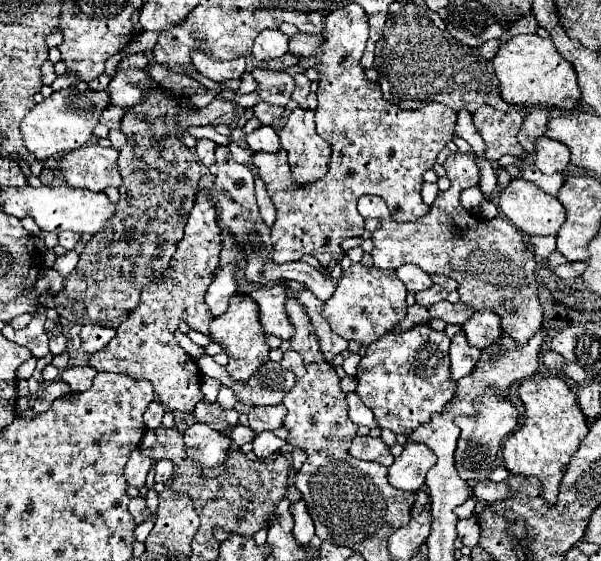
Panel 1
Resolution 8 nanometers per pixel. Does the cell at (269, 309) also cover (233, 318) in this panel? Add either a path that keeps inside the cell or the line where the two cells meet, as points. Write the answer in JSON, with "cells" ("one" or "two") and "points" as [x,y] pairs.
{"cells":"two","points":[[249,295],[250,297],[253,297],[253,300],[259,305],[260,323],[262,324],[262,327],[264,328],[265,334],[267,336]]}

